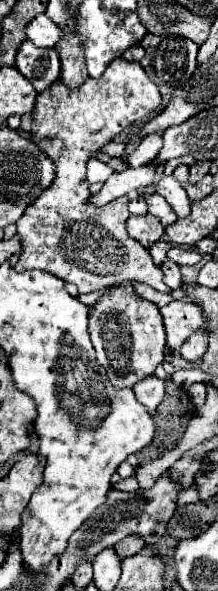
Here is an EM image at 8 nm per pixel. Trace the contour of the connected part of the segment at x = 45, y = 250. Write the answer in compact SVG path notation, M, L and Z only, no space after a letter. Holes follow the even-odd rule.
M114 59L100 79L86 79L76 91L54 83L38 95L30 131L40 137L34 143L50 155L58 171L52 187L30 203L16 223L16 235L22 245L16 271L48 271L66 283L74 283L80 293L92 293L134 279L172 295L172 289L164 283L164 273L152 263L150 253L126 233L124 221L130 215L128 197L114 199L104 207L92 207L88 203L92 193L84 179L84 167L92 151L102 149L136 121L158 111L160 105L162 97L158 87L148 79L138 61L130 63L126 59ZM44 137L50 137L50 143Z

